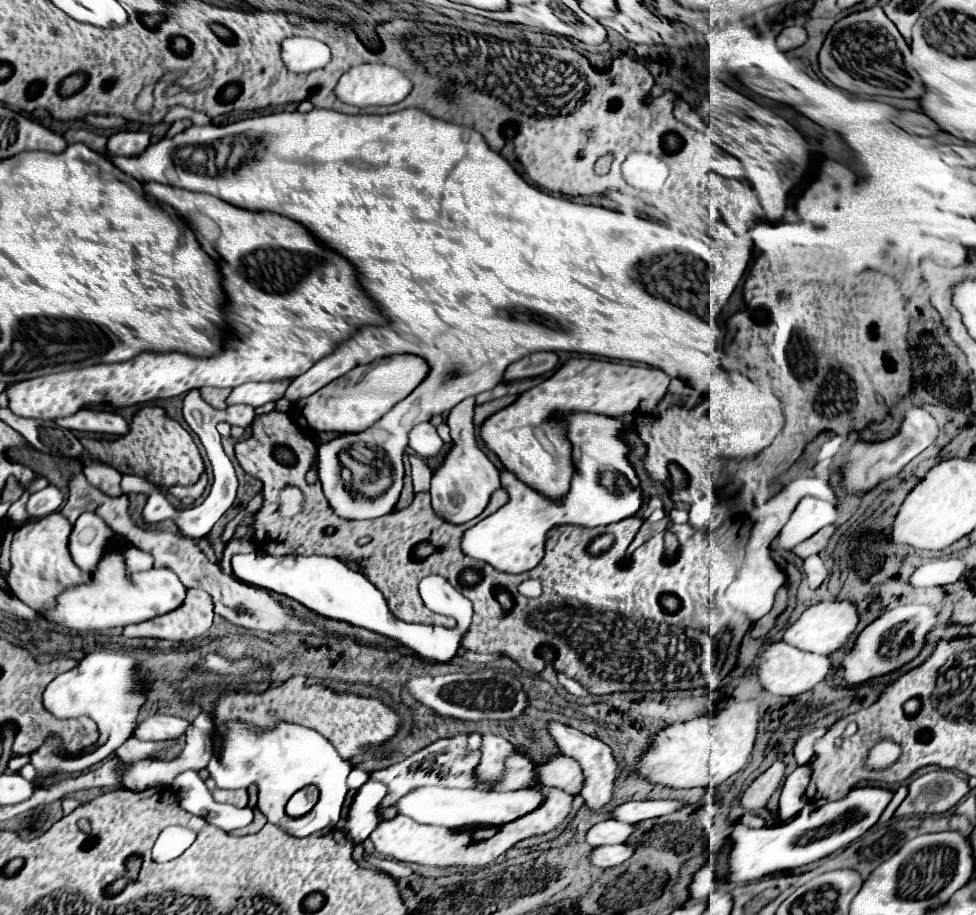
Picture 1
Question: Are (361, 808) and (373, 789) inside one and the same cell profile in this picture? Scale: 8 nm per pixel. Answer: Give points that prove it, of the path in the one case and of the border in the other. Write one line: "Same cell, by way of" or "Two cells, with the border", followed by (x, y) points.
Same cell, by way of (367, 799)

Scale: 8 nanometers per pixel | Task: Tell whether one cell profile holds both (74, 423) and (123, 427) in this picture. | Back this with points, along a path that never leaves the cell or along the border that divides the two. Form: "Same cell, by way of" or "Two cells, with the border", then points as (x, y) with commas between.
Same cell, by way of (81, 416), (107, 427)

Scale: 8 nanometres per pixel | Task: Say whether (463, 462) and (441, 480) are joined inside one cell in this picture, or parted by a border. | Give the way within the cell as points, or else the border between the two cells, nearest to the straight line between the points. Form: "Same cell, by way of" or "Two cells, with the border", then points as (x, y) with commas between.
Same cell, by way of (453, 470)

